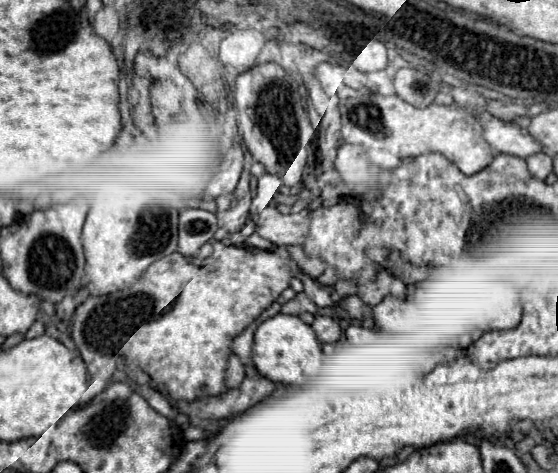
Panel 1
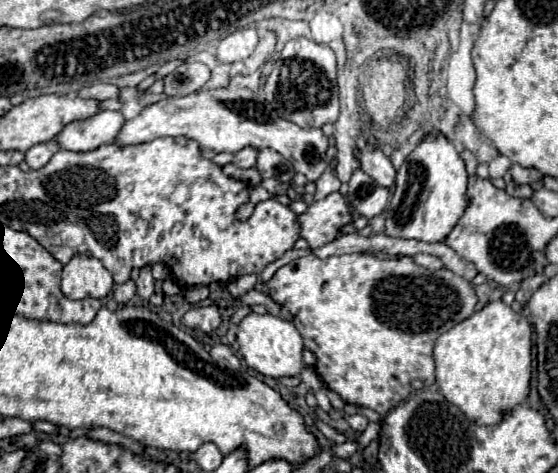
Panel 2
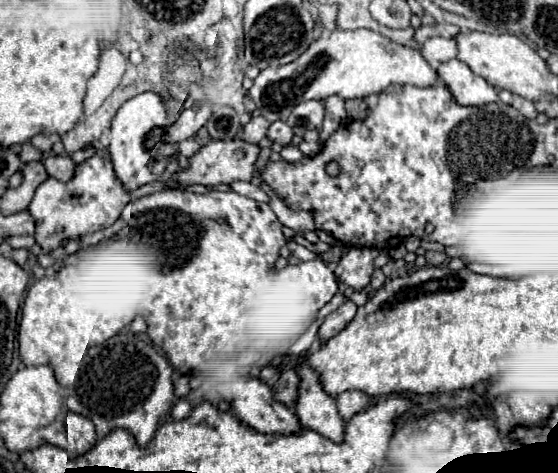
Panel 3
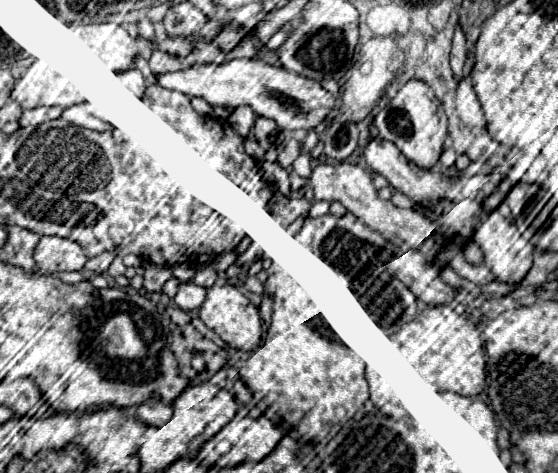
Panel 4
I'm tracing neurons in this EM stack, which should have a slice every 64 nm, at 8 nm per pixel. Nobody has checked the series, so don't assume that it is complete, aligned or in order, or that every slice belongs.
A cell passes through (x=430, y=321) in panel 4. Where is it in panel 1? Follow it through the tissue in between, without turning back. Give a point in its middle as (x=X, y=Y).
(x=33, y=389)

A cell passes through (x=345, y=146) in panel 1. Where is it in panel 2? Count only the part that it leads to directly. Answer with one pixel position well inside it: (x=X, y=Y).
(x=244, y=159)

